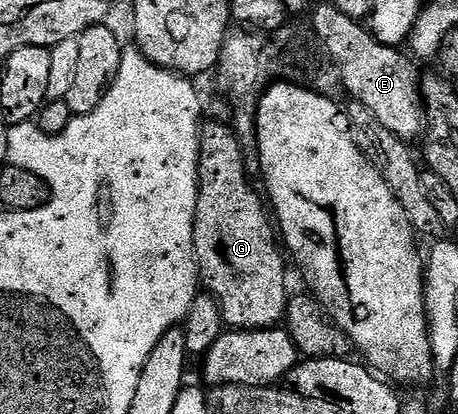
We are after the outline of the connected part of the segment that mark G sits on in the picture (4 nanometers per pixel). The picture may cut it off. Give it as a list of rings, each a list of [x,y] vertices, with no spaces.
[[[208,124],[201,129],[198,141],[198,201],[194,215],[194,254],[198,261],[200,284],[218,303],[223,325],[227,329],[257,332],[273,328],[283,323],[288,303],[286,264],[282,261],[284,252],[279,245],[279,249],[274,245],[276,232],[264,207],[263,197],[254,193],[246,177],[246,160],[242,157],[241,142],[234,137],[232,129],[222,124]]]

